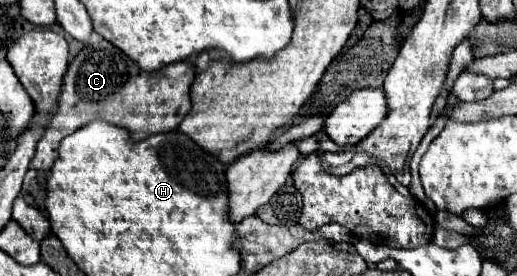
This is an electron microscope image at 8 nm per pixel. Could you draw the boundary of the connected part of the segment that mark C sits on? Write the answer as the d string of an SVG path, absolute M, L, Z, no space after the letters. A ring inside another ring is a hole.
M107 40L99 42L97 46L85 46L69 64L59 96L59 110L51 118L43 138L37 144L31 170L47 172L57 158L61 140L97 118L127 128L135 140L177 130L177 126L191 110L189 90L193 80L195 66L191 62L177 62L155 72L143 72L127 54L123 54Z

